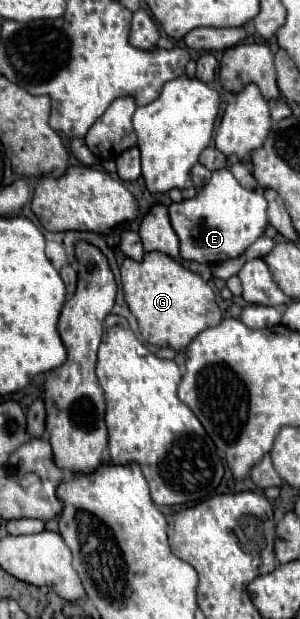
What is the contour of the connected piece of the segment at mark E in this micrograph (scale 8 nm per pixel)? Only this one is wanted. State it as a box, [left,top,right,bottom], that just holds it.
[169,170,267,264]

